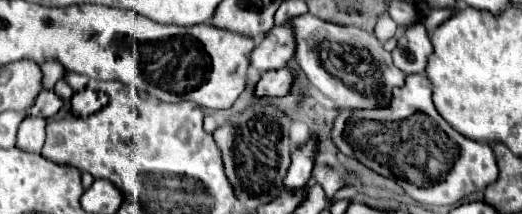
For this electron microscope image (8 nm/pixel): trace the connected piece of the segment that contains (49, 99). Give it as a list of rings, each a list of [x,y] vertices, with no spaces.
[[[51,90],[51,92],[41,92],[35,100],[35,104],[25,112],[27,118],[33,118],[33,116],[41,116],[41,118],[51,118],[57,114],[57,110],[63,106],[63,102],[57,98],[57,94]]]

